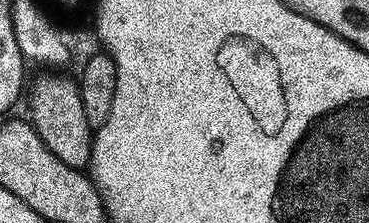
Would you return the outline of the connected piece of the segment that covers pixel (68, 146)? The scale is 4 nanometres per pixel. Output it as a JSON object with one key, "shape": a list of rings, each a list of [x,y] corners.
{"shape":[[[43,73],[37,80],[32,80],[31,86],[27,91],[27,99],[29,95],[29,115],[34,129],[37,130],[37,136],[43,141],[43,145],[47,145],[47,149],[51,149],[51,153],[55,153],[55,157],[59,157],[59,161],[63,161],[63,165],[71,165],[78,169],[88,168],[89,158],[93,152],[93,136],[94,129],[87,125],[86,114],[83,113],[83,102],[80,97],[80,89],[76,78],[68,79],[67,76],[61,75],[65,73]]]}

